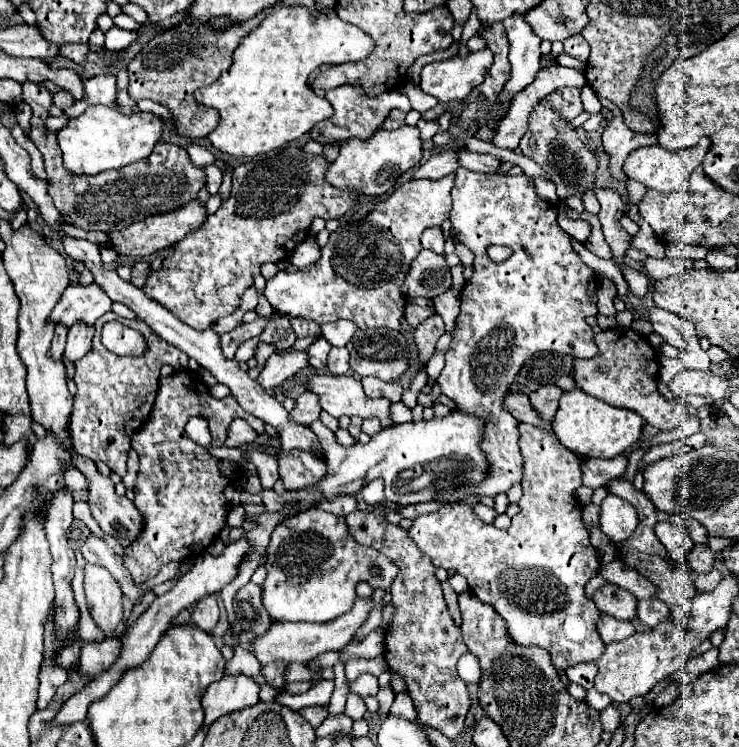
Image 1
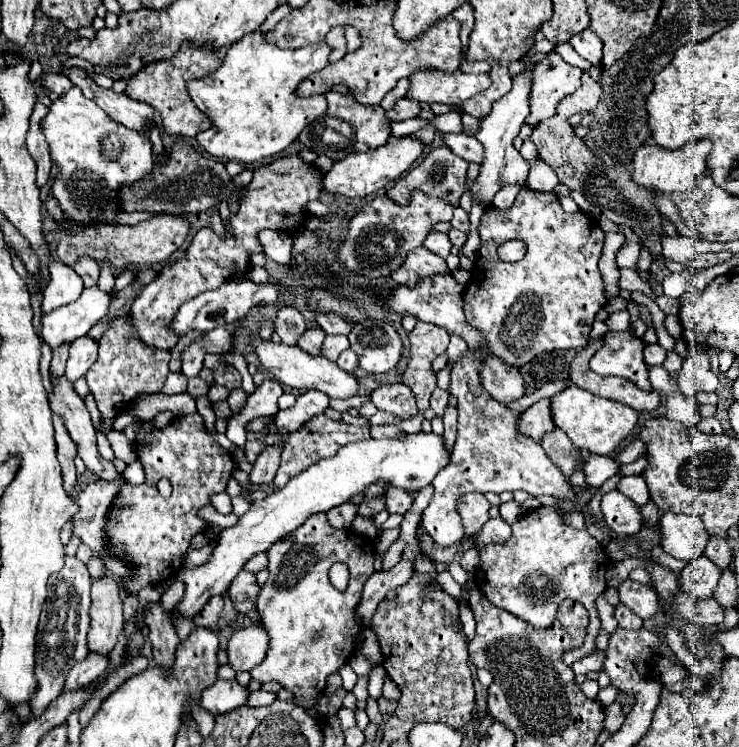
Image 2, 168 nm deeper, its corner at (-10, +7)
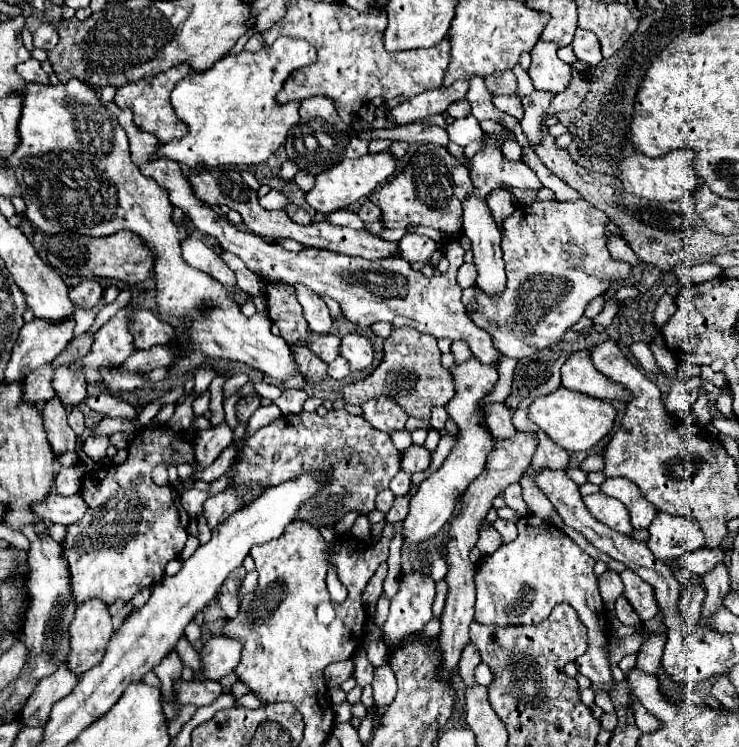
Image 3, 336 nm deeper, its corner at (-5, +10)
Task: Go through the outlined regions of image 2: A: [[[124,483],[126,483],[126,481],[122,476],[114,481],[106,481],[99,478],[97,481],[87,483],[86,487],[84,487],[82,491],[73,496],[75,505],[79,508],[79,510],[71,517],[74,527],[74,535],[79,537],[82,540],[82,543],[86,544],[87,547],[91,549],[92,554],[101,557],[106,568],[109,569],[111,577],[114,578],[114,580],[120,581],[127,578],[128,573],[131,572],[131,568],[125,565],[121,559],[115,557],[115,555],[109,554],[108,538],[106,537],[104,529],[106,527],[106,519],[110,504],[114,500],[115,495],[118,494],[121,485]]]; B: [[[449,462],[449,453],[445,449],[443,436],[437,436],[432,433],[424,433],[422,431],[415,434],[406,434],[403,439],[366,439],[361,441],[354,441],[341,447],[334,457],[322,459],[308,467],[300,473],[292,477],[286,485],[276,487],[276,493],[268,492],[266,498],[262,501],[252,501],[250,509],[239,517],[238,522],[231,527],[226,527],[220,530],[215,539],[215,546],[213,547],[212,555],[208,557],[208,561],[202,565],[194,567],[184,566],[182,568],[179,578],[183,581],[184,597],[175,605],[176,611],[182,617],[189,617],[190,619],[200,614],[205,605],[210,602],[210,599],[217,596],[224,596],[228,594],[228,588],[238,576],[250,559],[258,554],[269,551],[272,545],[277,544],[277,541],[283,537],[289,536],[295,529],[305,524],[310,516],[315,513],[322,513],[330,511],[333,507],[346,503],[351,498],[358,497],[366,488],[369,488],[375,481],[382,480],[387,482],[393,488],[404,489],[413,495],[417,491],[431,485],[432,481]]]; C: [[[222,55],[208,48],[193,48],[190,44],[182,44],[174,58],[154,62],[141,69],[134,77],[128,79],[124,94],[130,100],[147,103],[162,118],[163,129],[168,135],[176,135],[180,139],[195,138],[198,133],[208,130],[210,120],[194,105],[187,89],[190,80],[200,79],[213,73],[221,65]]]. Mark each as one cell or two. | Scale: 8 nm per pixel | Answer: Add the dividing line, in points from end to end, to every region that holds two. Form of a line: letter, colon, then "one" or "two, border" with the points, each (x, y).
A: one
B: one
C: one

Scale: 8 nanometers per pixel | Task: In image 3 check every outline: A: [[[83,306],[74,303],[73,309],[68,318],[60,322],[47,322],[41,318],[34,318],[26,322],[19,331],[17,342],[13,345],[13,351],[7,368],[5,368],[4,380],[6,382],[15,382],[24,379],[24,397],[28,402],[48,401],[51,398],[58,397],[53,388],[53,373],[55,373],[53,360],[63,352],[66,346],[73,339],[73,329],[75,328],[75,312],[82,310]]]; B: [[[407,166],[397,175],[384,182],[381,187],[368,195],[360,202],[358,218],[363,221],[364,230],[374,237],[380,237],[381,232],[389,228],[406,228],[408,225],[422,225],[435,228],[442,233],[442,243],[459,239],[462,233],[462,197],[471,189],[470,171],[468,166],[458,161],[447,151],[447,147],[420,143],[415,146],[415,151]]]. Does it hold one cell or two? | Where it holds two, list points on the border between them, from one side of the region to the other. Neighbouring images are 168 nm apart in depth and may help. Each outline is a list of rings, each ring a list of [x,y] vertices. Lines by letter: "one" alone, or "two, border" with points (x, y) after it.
A: two, border (51, 363), (41, 364), (33, 369), (24, 379)
B: two, border (366, 198), (380, 210), (381, 219), (386, 226)

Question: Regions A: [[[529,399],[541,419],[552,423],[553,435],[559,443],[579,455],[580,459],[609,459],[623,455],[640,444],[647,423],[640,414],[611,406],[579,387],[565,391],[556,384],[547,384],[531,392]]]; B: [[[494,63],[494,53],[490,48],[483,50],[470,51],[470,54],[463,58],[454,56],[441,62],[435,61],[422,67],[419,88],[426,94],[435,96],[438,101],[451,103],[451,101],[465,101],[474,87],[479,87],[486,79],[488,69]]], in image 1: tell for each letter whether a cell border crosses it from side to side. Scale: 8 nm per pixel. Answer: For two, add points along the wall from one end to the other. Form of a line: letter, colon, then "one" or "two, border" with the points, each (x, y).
A: two, border (564, 390), (559, 397), (552, 422)
B: one

